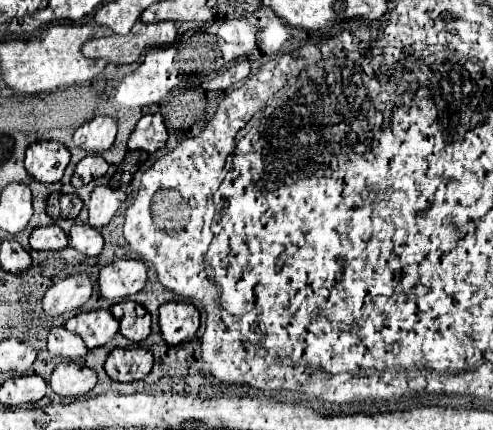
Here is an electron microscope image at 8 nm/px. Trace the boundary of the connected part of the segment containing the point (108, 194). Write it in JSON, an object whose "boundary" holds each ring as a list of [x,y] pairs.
{"boundary":[[[95,187],[89,201],[89,225],[91,227],[103,227],[111,221],[111,217],[117,213],[117,209],[123,205],[125,193],[119,189],[109,187]]]}

